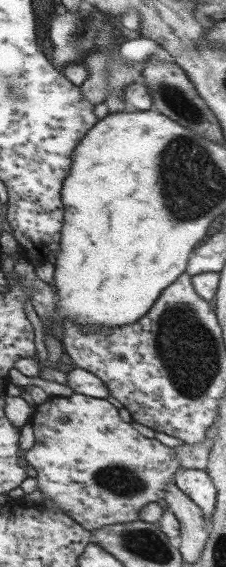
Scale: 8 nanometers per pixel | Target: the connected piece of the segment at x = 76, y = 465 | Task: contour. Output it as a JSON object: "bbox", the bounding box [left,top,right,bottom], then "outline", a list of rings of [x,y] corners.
{"bbox":[24,393,181,531],"outline":[[[73,393],[69,397],[63,396],[51,396],[41,405],[37,405],[32,415],[31,424],[33,426],[35,443],[29,451],[25,451],[24,464],[37,469],[37,486],[44,497],[52,499],[61,511],[75,519],[77,523],[81,524],[81,527],[87,528],[89,531],[95,531],[105,526],[112,526],[113,524],[130,523],[139,520],[139,511],[147,505],[147,503],[153,503],[153,501],[161,501],[167,493],[168,485],[171,484],[173,479],[173,473],[179,469],[181,465],[180,460],[177,459],[175,449],[163,445],[156,438],[144,437],[137,429],[133,428],[133,425],[126,423],[119,416],[117,408],[113,406],[106,399],[97,399],[89,397],[88,395],[81,395]]]}

